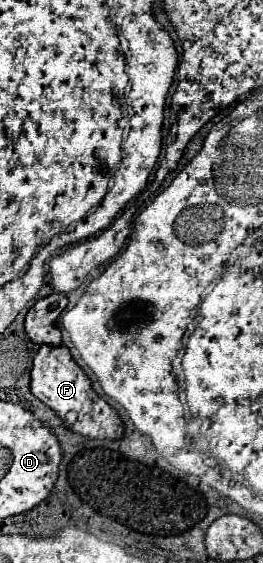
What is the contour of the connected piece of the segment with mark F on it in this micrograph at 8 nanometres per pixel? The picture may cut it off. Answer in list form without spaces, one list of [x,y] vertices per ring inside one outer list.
[[[41,345],[33,359],[33,371],[31,371],[31,393],[43,401],[49,409],[53,409],[61,419],[67,411],[77,411],[77,421],[69,425],[75,433],[89,437],[89,439],[121,439],[123,435],[123,423],[117,411],[103,401],[91,385],[91,379],[85,375],[85,371],[73,361],[69,349],[65,345]]]

